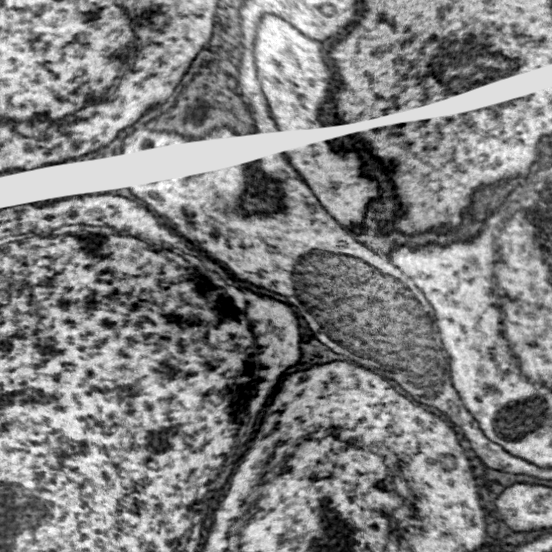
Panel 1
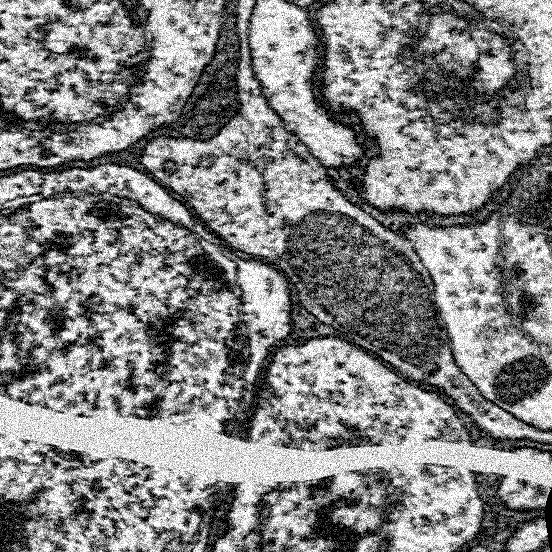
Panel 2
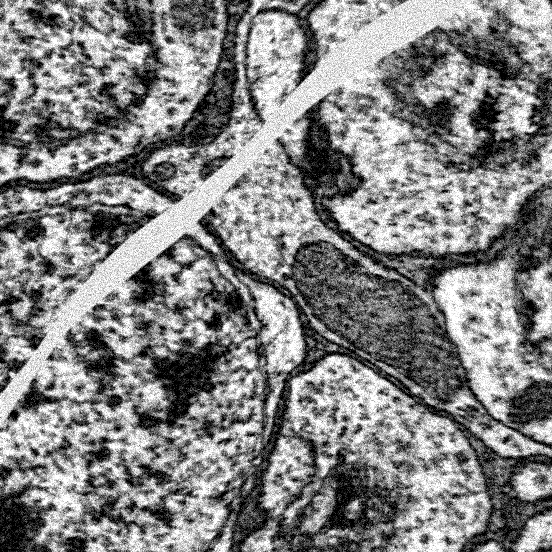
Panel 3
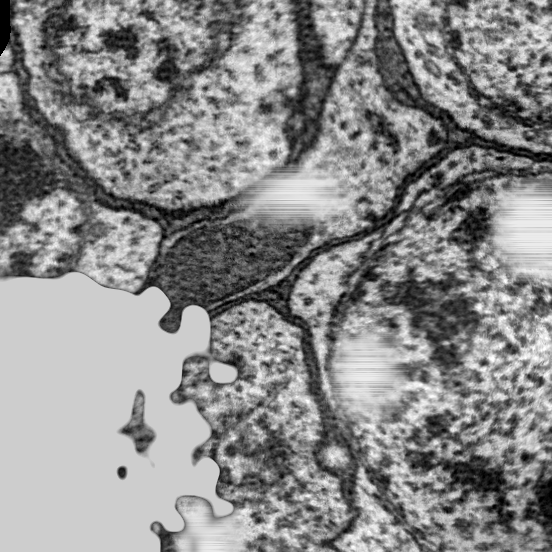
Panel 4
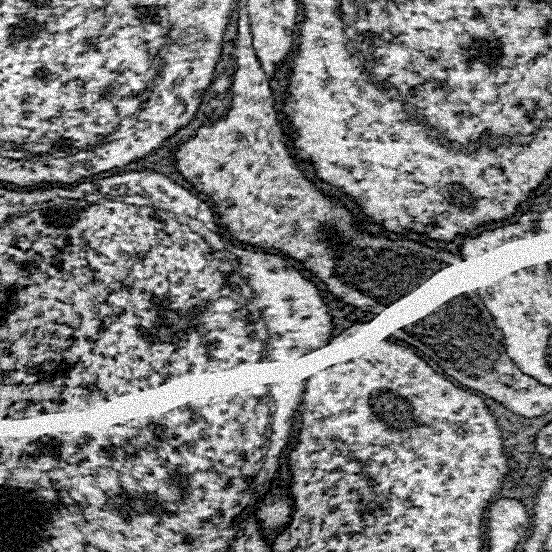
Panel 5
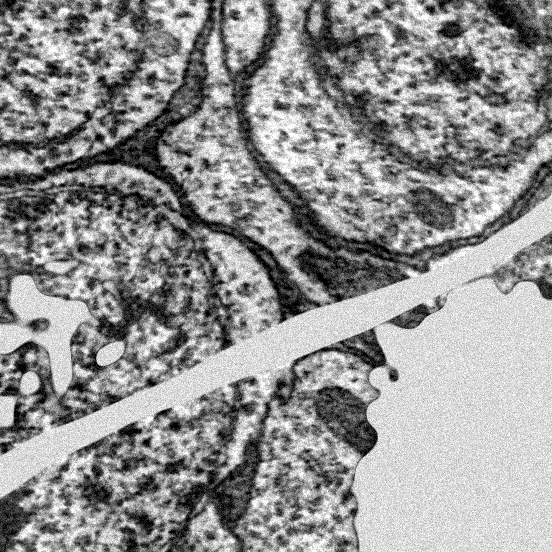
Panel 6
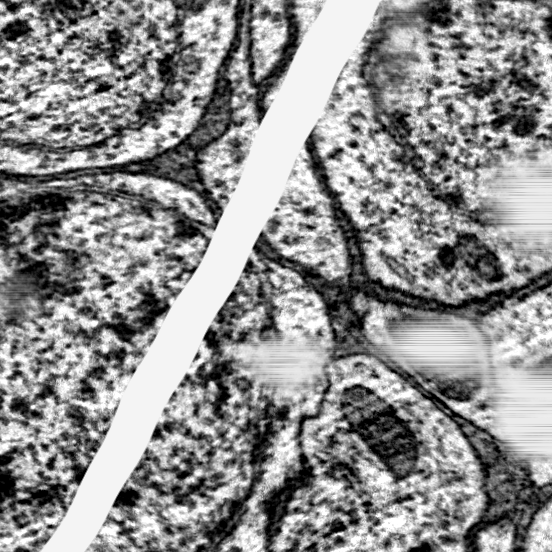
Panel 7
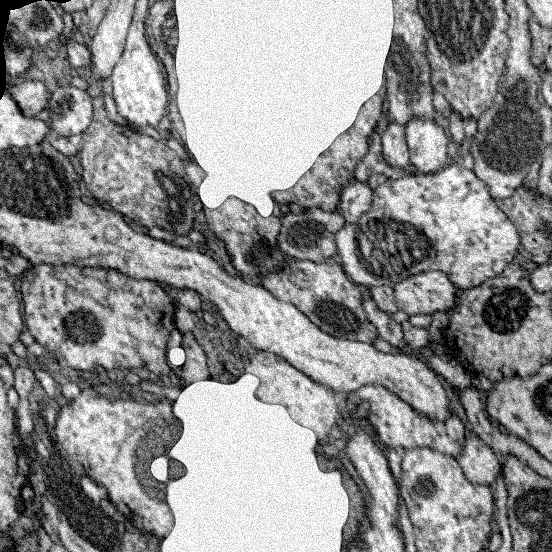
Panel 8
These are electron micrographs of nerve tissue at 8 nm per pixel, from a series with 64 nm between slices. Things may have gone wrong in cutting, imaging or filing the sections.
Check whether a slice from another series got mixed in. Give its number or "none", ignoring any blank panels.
8

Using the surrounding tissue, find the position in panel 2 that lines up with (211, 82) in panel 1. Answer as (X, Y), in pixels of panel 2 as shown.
(214, 89)

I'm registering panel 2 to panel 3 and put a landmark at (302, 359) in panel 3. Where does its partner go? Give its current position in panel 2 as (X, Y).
(293, 336)

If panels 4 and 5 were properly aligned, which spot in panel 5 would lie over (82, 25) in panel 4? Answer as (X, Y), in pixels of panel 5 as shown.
(523, 34)

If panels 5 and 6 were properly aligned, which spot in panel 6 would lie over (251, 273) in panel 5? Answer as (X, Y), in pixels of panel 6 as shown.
(211, 254)

